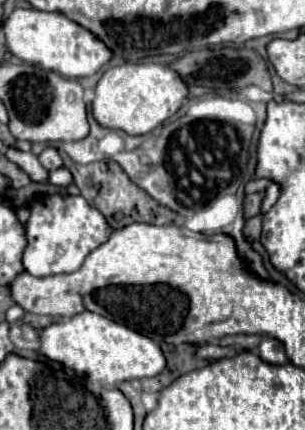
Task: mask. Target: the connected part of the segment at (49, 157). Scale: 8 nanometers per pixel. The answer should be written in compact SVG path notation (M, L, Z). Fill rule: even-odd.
M45 148L41 152L41 156L39 156L39 162L43 164L43 168L47 172L53 172L53 170L57 170L57 168L63 166L63 160L61 160L61 156L59 156L59 152L55 148Z

